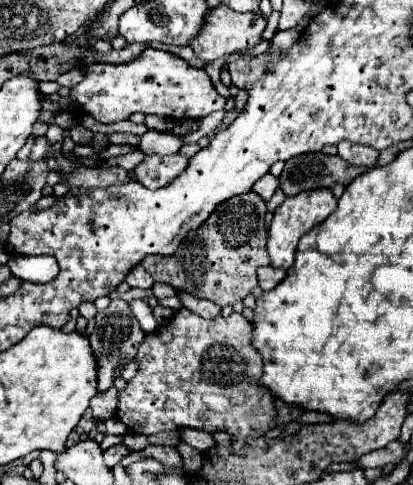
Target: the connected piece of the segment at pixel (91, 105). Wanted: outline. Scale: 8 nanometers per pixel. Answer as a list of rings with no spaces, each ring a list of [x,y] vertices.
[[[144,49],[136,59],[120,65],[96,63],[84,67],[84,79],[70,87],[76,115],[90,115],[100,123],[116,123],[128,119],[132,113],[162,115],[166,119],[204,119],[206,115],[224,109],[226,99],[218,95],[204,69],[196,69],[178,55]]]

